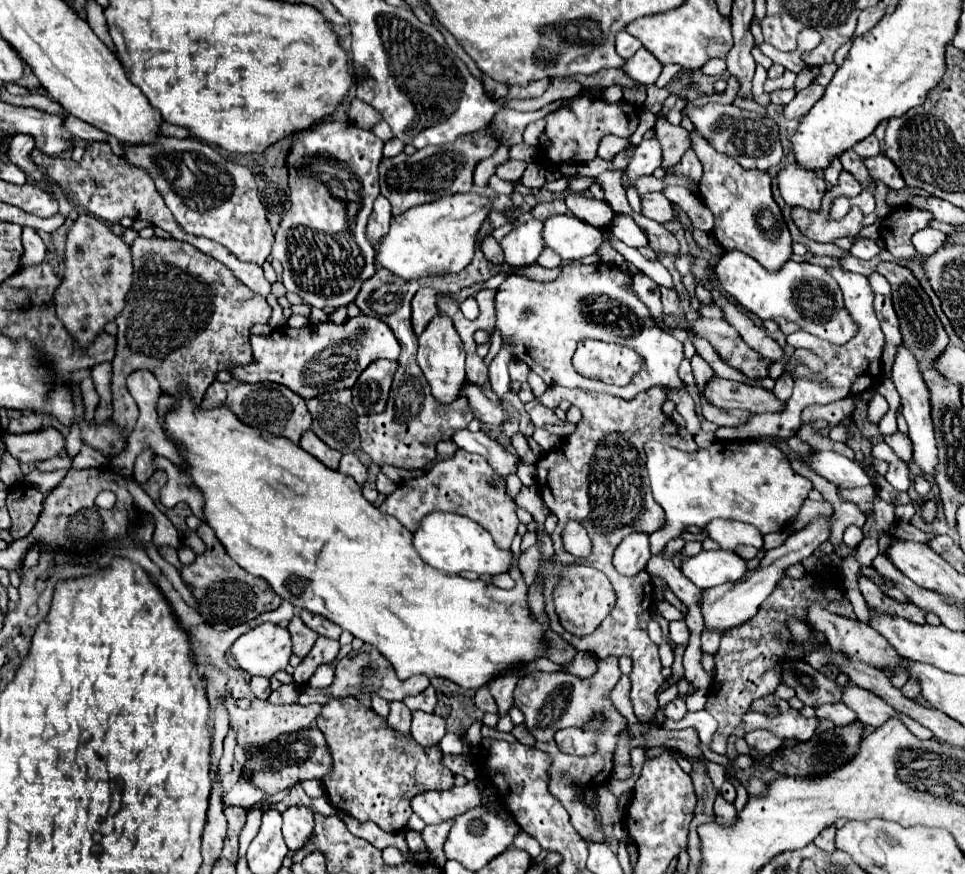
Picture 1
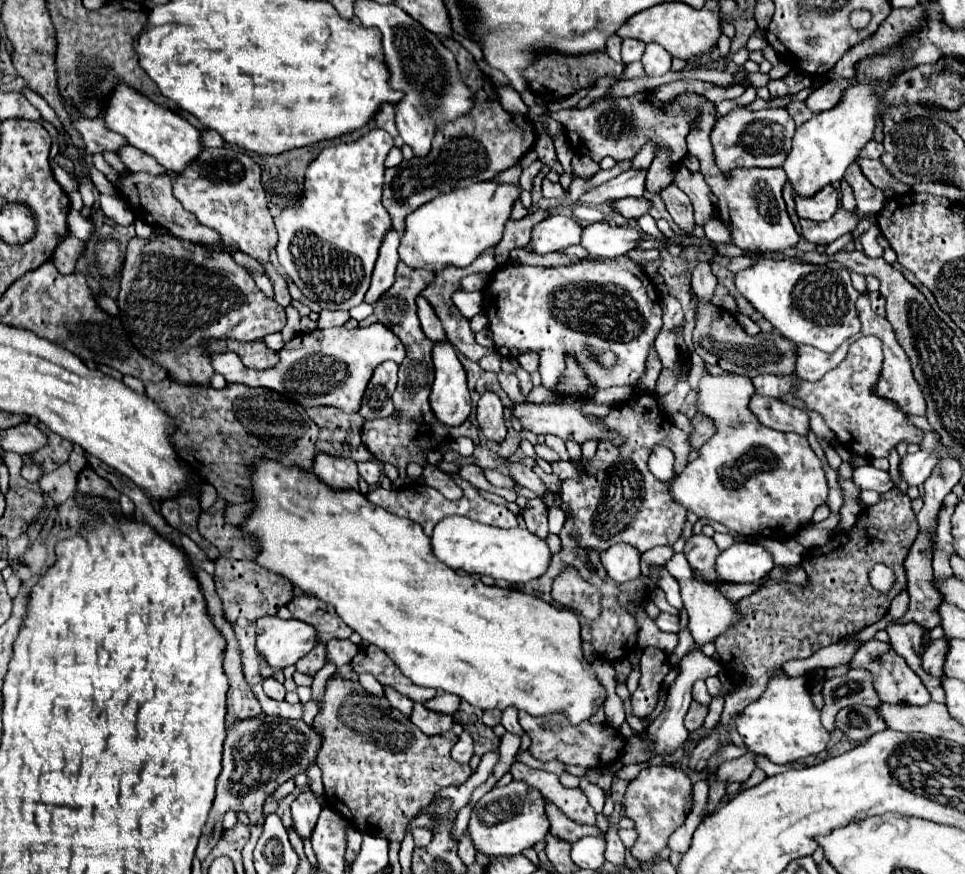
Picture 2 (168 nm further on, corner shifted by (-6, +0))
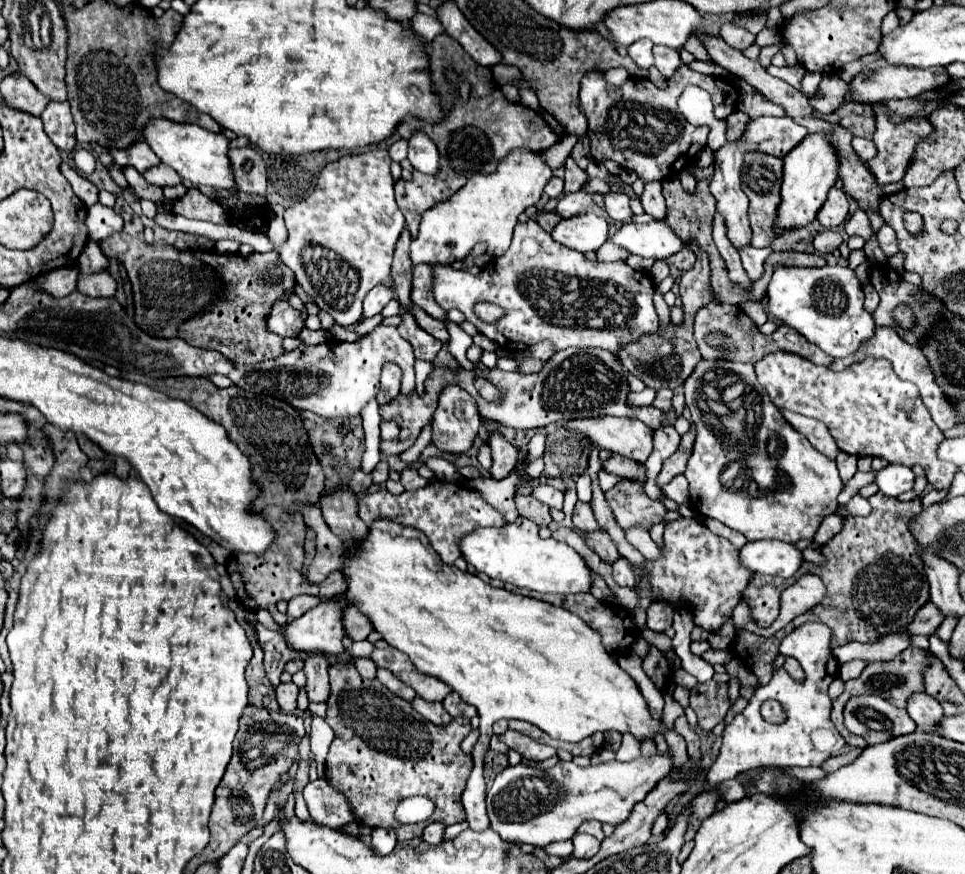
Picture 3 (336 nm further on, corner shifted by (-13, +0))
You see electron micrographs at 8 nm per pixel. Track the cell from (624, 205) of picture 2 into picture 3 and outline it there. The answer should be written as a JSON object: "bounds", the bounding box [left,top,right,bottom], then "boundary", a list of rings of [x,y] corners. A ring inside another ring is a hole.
{"bounds":[603,191,633,223],"boundary":[[[621,191],[603,195],[603,205],[605,205],[605,211],[607,211],[607,215],[611,217],[613,223],[621,223],[623,219],[633,217],[631,207],[629,207],[629,197]]]}

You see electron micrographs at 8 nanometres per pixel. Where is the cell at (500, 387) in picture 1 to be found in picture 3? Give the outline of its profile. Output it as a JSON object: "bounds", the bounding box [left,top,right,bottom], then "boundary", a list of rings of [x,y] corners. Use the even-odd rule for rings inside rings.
{"bounds":[489,433,517,481],"boundary":[[[497,433],[489,437],[489,447],[491,447],[491,457],[493,457],[491,477],[497,479],[497,481],[505,479],[513,471],[513,467],[517,463],[517,451],[509,441],[505,441]]]}

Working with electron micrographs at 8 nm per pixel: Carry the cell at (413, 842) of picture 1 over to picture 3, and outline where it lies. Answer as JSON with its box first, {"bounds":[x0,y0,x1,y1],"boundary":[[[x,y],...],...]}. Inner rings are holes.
{"bounds":[423,823,445,845],"boundary":[[[429,823],[423,831],[423,841],[427,841],[429,845],[437,845],[443,841],[443,835],[445,835],[443,823]]]}

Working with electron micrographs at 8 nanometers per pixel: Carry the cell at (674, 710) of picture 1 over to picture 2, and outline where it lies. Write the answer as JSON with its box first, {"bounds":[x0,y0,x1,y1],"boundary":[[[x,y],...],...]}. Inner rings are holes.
{"bounds":[684,701,708,731],"boundary":[[[692,701],[690,709],[688,709],[686,717],[684,717],[684,727],[686,727],[688,731],[698,731],[698,729],[700,729],[700,725],[704,723],[706,713],[708,713],[708,707],[702,707],[700,703]]]}

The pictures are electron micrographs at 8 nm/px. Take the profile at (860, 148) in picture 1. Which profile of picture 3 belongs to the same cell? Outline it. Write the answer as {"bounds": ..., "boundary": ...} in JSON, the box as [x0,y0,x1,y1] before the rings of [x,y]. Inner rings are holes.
{"bounds":[851,137,877,163],"boundary":[[[855,137],[855,139],[851,141],[851,145],[853,145],[857,157],[859,157],[861,161],[865,161],[865,163],[867,163],[869,159],[873,159],[875,153],[877,153],[875,145],[873,145],[869,139],[859,139],[859,137]]]}

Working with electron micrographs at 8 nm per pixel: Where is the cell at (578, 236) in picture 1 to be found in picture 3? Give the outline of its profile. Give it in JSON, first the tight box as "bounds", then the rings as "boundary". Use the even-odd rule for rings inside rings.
{"bounds":[611,221,683,259],"boundary":[[[651,221],[645,225],[623,225],[611,237],[611,241],[625,247],[633,255],[651,259],[667,259],[683,249],[683,241],[665,221]]]}

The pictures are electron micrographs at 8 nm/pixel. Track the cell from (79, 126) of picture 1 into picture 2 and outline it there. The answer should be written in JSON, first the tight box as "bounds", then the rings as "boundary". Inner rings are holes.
{"bounds":[116,145,166,175],"boundary":[[[132,145],[122,147],[122,151],[118,151],[116,155],[118,155],[118,159],[120,159],[130,171],[148,171],[148,173],[152,173],[152,175],[162,175],[162,173],[166,173],[164,167],[158,165],[154,157],[146,155],[144,151],[140,151],[140,149],[132,147]]]}

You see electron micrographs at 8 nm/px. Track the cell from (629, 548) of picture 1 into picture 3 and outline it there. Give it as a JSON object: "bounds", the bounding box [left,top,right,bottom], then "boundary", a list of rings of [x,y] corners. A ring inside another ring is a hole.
{"bounds":[613,559,635,585],"boundary":[[[617,559],[617,563],[613,563],[613,577],[617,585],[633,585],[635,583],[635,573],[631,569],[631,565],[623,559]]]}

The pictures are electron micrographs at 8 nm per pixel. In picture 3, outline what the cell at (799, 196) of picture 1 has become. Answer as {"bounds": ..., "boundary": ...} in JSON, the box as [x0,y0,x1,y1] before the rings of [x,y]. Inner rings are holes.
{"bounds":[817,187,849,229],"boundary":[[[833,187],[829,191],[829,197],[827,197],[825,205],[817,213],[817,221],[825,229],[835,229],[835,227],[839,227],[847,219],[847,215],[849,215],[849,199],[847,199],[847,193],[843,189]]]}

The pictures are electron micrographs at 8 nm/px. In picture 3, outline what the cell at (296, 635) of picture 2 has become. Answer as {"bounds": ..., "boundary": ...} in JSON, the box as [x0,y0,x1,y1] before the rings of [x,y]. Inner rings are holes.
{"bounds":[255,597,349,653],"boundary":[[[333,597],[333,599],[327,599],[327,601],[319,603],[315,609],[307,611],[303,617],[291,621],[291,623],[285,625],[285,627],[279,627],[279,625],[271,619],[269,611],[257,611],[255,615],[257,615],[257,621],[259,621],[261,625],[265,625],[265,627],[269,627],[269,629],[273,629],[273,631],[283,633],[283,637],[287,639],[287,643],[289,643],[291,647],[295,647],[295,649],[303,649],[303,651],[325,649],[325,651],[329,651],[329,653],[341,653],[341,651],[345,649],[345,647],[343,647],[345,629],[343,629],[343,623],[341,623],[341,621],[343,621],[343,609],[345,609],[349,603],[345,603],[341,597]]]}

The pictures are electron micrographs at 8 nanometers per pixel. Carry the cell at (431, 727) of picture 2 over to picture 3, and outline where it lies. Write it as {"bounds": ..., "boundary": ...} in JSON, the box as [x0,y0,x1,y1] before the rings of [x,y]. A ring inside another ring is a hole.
{"bounds":[411,695,451,725],"boundary":[[[415,695],[415,699],[411,701],[411,705],[413,705],[413,709],[417,713],[421,713],[423,717],[427,717],[435,725],[447,725],[451,721],[449,713],[443,709],[443,705],[439,701],[437,703],[429,703],[429,701],[421,699],[419,695]]]}

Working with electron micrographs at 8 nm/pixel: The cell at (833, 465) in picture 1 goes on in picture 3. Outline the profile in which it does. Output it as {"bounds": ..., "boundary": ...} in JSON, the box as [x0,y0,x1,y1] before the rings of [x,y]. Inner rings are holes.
{"bounds":[875,463,915,497],"boundary":[[[893,463],[877,471],[877,479],[875,479],[875,483],[879,485],[879,491],[883,491],[889,497],[897,497],[899,493],[911,491],[913,481],[915,481],[915,475],[911,467],[893,465]]]}

